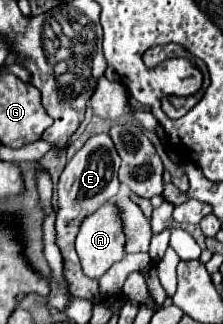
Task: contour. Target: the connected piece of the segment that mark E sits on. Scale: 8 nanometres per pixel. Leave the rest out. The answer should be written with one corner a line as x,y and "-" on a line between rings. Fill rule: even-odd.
100,133
100,135
92,135
84,147
68,161
68,165
62,171
62,177
58,181
58,211
56,211
56,233
58,233
58,247
62,251
64,257
64,277
70,283
70,293
74,293
76,297
82,299
90,299
90,301
98,301
104,299
104,295
98,291
98,281
90,279
82,273
80,269
80,261
78,255
74,251
74,239
78,233
80,223
92,215
100,205
104,205
106,201
114,199
118,193
118,165
120,165
120,157
114,149
112,137
108,133

